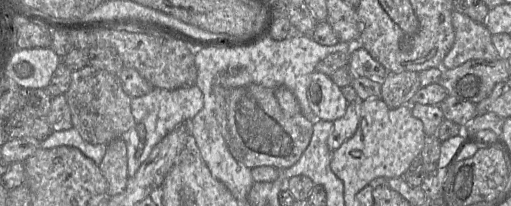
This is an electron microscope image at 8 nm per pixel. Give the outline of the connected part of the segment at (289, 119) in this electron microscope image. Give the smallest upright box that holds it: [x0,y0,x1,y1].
[218,83,313,169]

